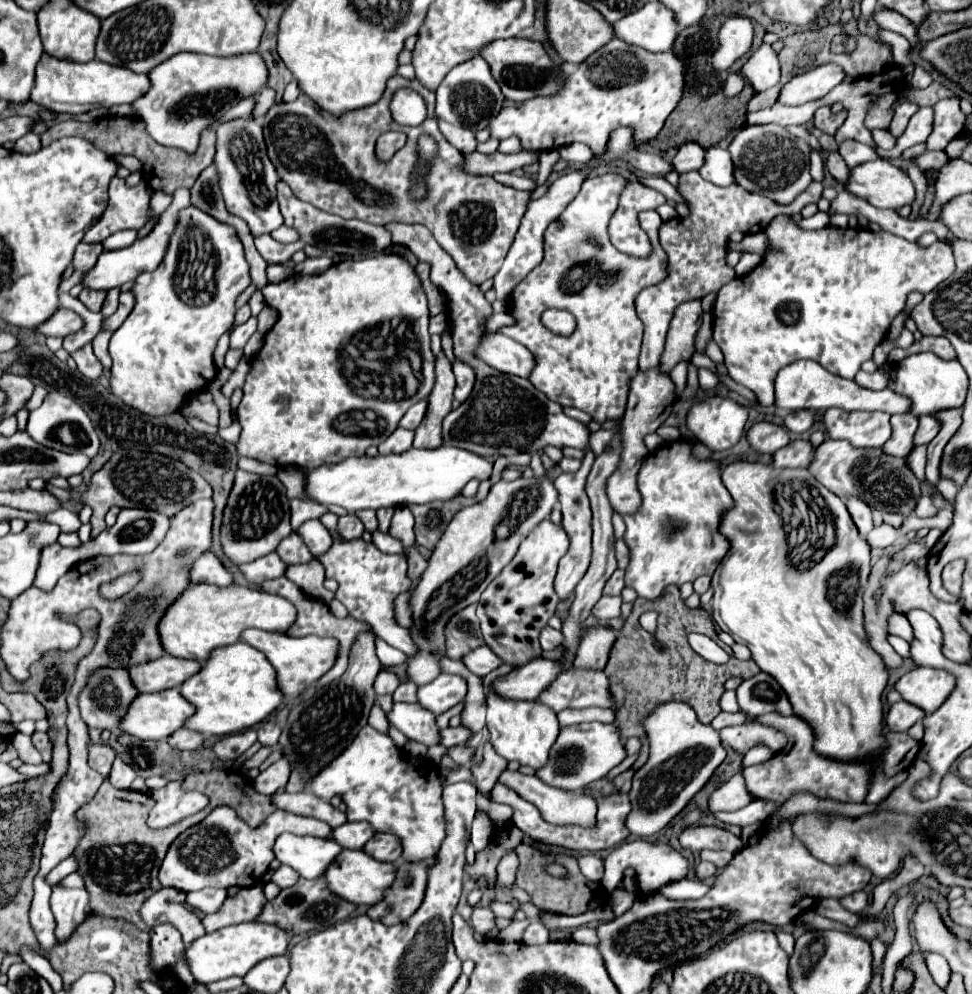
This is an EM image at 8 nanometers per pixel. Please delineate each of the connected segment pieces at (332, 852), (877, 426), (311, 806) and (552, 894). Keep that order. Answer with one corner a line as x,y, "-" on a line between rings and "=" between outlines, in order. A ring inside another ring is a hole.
280,834
274,842
274,856
280,864
294,868
302,878
316,880
342,848
334,840
=
830,408
823,423
830,438
848,440
854,448
882,448
892,434
890,414
881,411
846,412
=
276,792
274,794
274,804
280,810
292,812
292,814
300,814
300,816
312,816
316,820
322,820
326,824
330,824
332,828
340,826
346,822
346,814
340,812
338,808
334,808
330,802
324,802
320,798
316,798
314,794
288,794
288,792
=
522,842
520,846
516,846
516,852
518,852
518,858
520,858
520,866
518,866
518,874
516,874
516,886
524,888
530,894
532,904
538,906
540,910
576,916
576,914
584,914
588,910
602,908
606,904
606,892
604,892
602,884
600,882
590,882
580,872
578,862
576,862
576,858
572,854
568,854
568,852
558,852
558,854
550,852
550,854
544,854
532,842
-
546,858
564,864
568,868
570,876
568,878
552,878
552,876
548,876
544,872
544,868
542,868
542,864
546,862

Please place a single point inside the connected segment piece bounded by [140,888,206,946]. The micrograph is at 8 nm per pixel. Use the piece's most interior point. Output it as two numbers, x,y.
166,904

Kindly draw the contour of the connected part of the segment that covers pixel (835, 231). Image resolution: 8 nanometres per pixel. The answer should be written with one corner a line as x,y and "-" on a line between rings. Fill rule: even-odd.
776,216
764,230
774,248
764,260
746,276
736,276
730,284
722,286
713,308
712,338
724,354
724,364
734,382
750,388
762,406
774,406
774,380
776,374
802,358
822,364
828,372
842,378
854,378
860,364
872,358
874,348
884,340
890,322
904,308
910,292
928,294
940,282
954,274
952,246
934,242
928,248
918,248
890,232
872,232
862,228
834,228
804,230
790,216

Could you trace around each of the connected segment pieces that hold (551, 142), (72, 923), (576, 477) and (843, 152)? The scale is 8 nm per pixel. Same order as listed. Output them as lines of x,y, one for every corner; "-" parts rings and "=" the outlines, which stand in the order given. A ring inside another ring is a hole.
612,38
606,46
590,54
582,64
578,64
576,72
564,78
562,88
554,96
536,96
534,100
526,100
516,106
502,108
500,114
488,124
488,130
490,130
490,138
494,140
504,140
510,136
520,138
522,150
528,152
544,152
572,142
584,142
592,148
594,154
598,154
604,152
608,134
618,126
634,128
636,144
656,138
668,114
676,108
680,96
682,96
682,62
672,52
654,54
642,48
628,46
618,38
=
58,884
52,886
50,908
56,918
56,942
68,942
72,932
86,920
88,908
88,892
84,888
78,890
64,890
=
586,450
584,454
584,460
582,460
582,466
578,472
574,474
560,474
556,480
554,480
554,486
560,494
560,510
562,510
562,526
566,530
566,534
570,536
570,548
568,552
562,556
560,564
558,564
558,574
556,574
556,580
554,580
554,588
556,588
556,594
560,598
568,598
572,596
574,592
574,584
578,584
578,580
582,578
582,572
586,572
586,564
590,564
590,554
592,554
592,512
590,512
590,504
588,504
588,496
584,492
584,482
586,482
586,476
592,468
592,462
594,462
594,452
592,450
=
844,140
844,142
838,146
838,152
840,152
840,156
844,158
844,162
846,162
850,168
878,158
878,154
876,154
874,148
864,146
864,144
856,142
856,140

